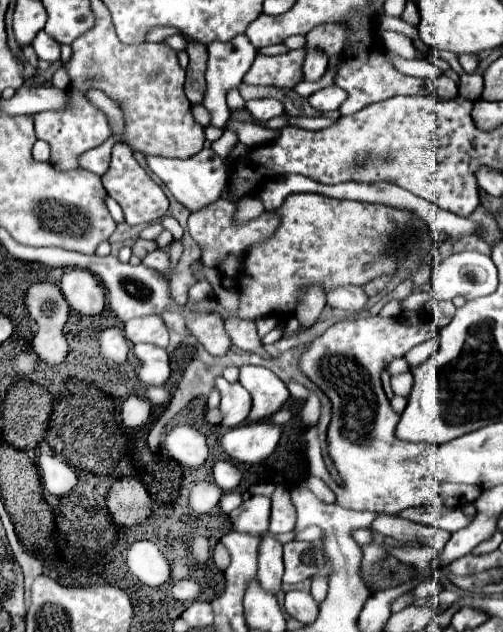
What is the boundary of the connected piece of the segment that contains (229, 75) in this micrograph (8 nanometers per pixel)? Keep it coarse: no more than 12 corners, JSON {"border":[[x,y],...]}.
{"border":[[247,35],[207,45],[211,125],[227,125],[229,89],[241,85],[255,59]]}

